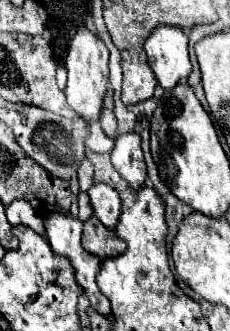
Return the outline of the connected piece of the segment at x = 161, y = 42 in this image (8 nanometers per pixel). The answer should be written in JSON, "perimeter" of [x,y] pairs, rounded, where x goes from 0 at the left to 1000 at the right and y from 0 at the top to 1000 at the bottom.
{"perimeter":[[[683,82],[630,130],[648,196],[709,269],[752,269],[830,221],[813,106],[770,82]]]}

